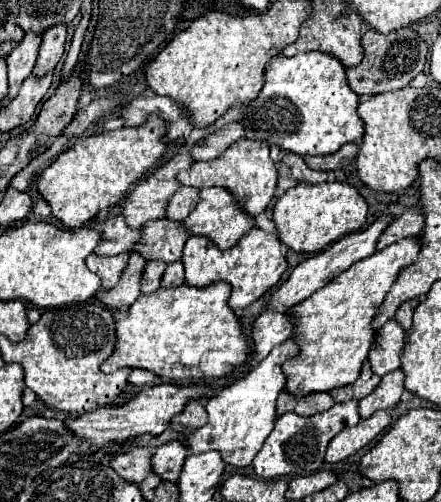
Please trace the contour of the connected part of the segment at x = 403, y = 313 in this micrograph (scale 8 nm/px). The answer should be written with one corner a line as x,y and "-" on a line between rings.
408,300
408,302
404,302
404,304
398,308
398,312
396,312
396,316
394,316
394,320
396,320
406,332
412,328
412,314
414,314
416,306
418,306
418,300

